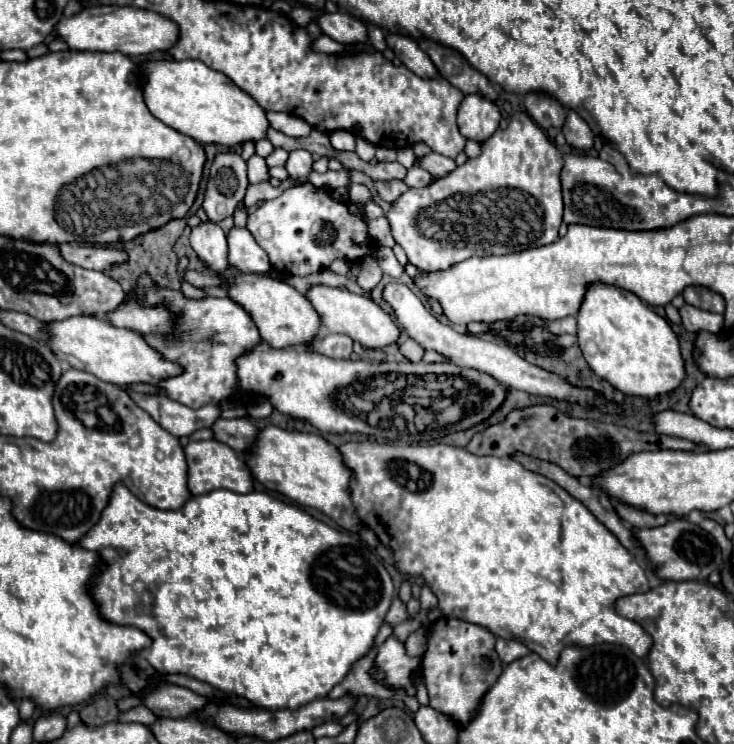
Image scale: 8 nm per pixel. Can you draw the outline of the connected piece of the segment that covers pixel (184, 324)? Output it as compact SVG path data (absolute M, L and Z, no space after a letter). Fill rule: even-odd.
M142 276L138 292L146 296L148 304L168 304L168 308L178 314L176 332L170 336L144 336L152 348L164 354L168 360L178 360L184 366L184 374L164 380L160 384L166 394L190 408L200 408L204 404L218 404L224 398L236 398L236 364L234 358L244 350L252 348L258 340L258 326L252 322L250 314L232 298L204 298L188 300L182 292L160 290L152 286L148 276Z

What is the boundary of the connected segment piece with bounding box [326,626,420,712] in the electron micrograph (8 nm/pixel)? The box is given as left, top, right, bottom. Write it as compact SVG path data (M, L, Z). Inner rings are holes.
M382 626L380 632L378 632L378 636L376 636L376 642L374 642L372 650L370 650L366 656L362 656L362 658L350 668L350 672L346 674L346 678L344 678L340 684L336 684L336 686L328 692L326 698L338 700L338 698L344 698L344 696L348 696L348 694L352 694L352 696L374 696L374 694L376 694L376 696L380 696L380 698L384 698L384 700L398 700L398 702L406 704L412 712L416 712L420 704L418 704L418 700L416 700L414 696L410 696L404 688L384 686L384 684L380 684L378 680L374 680L374 676L370 674L370 670L372 670L372 666L374 666L374 658L376 658L376 654L378 654L378 648L384 644L384 640L386 640L390 634L392 634L392 628L390 628L390 626Z

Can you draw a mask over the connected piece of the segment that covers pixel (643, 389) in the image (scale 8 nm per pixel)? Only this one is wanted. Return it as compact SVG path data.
M592 284L578 312L578 344L590 368L630 396L656 398L676 390L684 378L680 342L670 324L628 290Z

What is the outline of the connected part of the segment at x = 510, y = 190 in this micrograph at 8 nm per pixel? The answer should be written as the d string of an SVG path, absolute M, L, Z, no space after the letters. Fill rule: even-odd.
M518 112L512 116L506 130L498 130L482 144L482 154L478 158L458 166L446 178L434 180L428 188L410 188L392 204L388 220L392 224L394 240L404 248L410 264L422 272L448 270L472 256L512 254L552 244L558 240L564 210L560 186L562 168L564 156L560 150L544 136L526 112Z

